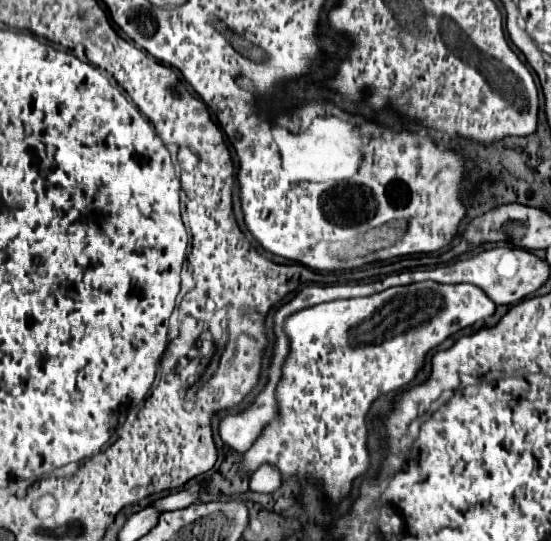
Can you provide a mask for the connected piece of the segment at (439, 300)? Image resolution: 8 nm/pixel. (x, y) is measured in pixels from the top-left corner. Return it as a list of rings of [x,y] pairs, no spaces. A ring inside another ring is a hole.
[[[415,282],[409,286],[387,288],[365,298],[323,302],[287,316],[283,328],[289,336],[289,354],[281,366],[281,380],[275,388],[277,418],[269,422],[257,442],[243,452],[237,474],[249,478],[261,464],[271,464],[281,470],[283,478],[301,476],[313,480],[329,502],[337,506],[351,494],[353,480],[369,470],[365,418],[371,404],[383,392],[395,392],[411,384],[417,372],[425,366],[429,350],[437,348],[461,328],[493,316],[493,312],[495,304],[477,286]]]

